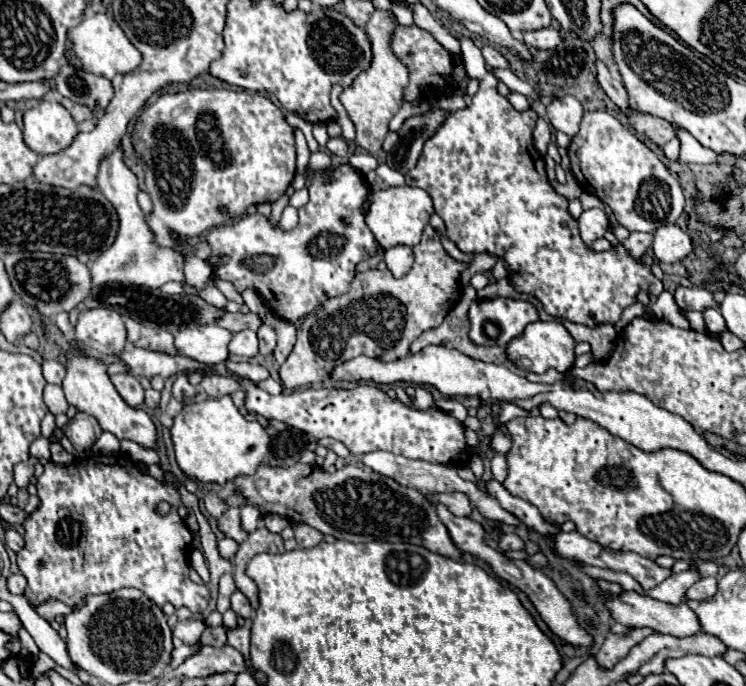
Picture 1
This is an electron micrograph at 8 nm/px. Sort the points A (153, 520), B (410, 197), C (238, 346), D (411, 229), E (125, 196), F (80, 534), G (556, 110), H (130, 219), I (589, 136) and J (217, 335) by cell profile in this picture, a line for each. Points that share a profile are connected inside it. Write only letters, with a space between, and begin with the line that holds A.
A F
B D
C
E H
G
I
J

